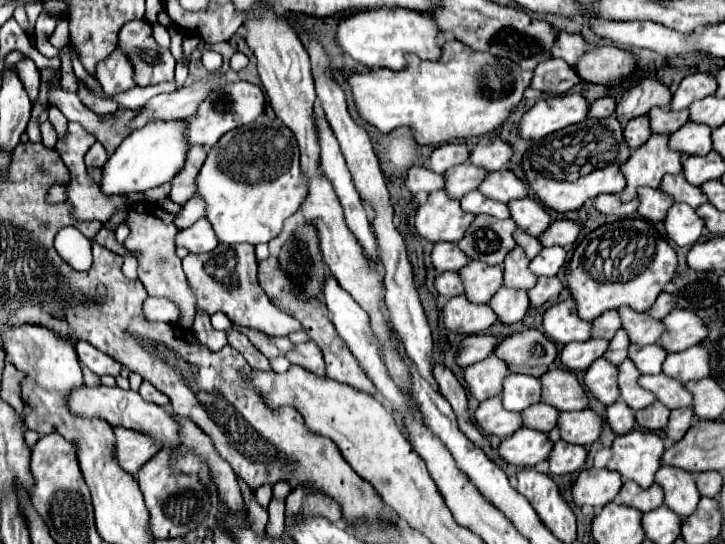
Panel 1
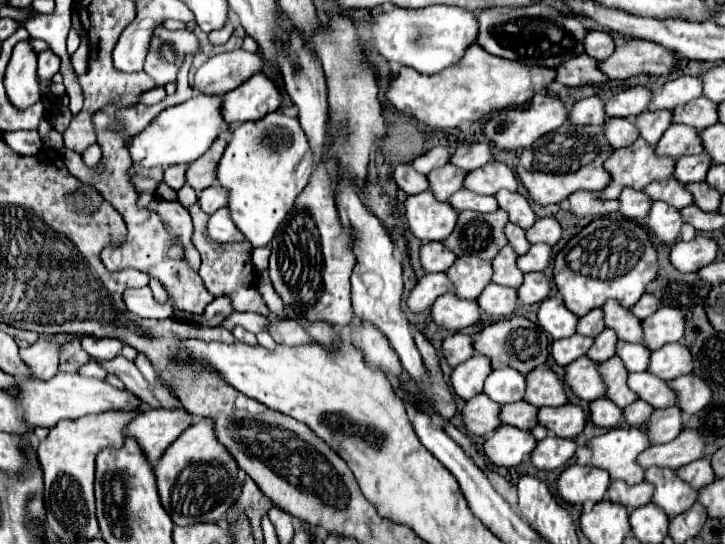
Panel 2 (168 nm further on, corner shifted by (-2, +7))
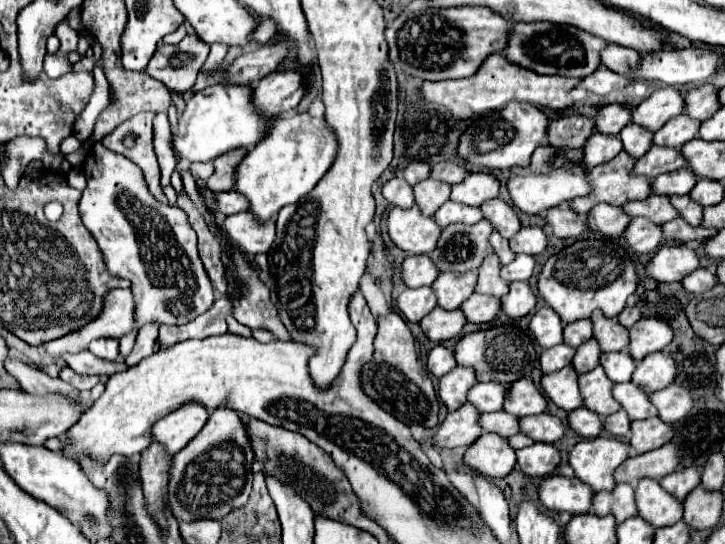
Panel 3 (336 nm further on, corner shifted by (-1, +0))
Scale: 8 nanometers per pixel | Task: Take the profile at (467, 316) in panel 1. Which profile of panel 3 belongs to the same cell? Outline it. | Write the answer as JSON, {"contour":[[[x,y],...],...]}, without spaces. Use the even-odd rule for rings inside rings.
{"contour":[[[435,307],[431,313],[427,313],[421,319],[421,329],[431,341],[447,341],[459,337],[465,323],[467,321],[461,309],[445,311],[441,307]]]}

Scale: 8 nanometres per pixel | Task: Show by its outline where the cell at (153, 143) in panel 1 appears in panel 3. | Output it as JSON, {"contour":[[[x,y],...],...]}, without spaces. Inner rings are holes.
{"contour":[[[211,85],[199,93],[193,93],[195,101],[187,101],[183,115],[179,117],[179,129],[173,135],[173,151],[177,159],[195,161],[213,161],[227,149],[251,147],[267,131],[269,119],[257,115],[251,105],[251,89],[239,85]]]}

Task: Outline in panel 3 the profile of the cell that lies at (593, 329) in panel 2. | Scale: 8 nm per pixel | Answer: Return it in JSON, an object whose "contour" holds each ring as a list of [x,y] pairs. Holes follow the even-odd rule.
{"contour":[[[581,319],[581,321],[575,321],[575,323],[569,323],[565,325],[565,343],[571,345],[571,347],[579,347],[583,345],[585,341],[589,341],[593,337],[593,323],[591,319]]]}

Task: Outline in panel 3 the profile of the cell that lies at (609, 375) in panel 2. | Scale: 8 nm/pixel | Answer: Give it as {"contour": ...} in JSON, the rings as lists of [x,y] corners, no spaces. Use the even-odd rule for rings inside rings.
{"contour":[[[595,367],[593,371],[579,375],[579,387],[585,407],[595,411],[603,419],[611,413],[617,413],[621,405],[617,405],[617,401],[613,399],[613,385],[615,383],[609,381],[609,377],[605,377],[605,369],[601,367]]]}

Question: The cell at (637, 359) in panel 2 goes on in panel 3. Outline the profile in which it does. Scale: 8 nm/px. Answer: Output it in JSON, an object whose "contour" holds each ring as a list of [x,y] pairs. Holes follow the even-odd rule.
{"contour":[[[619,351],[619,353],[603,353],[601,365],[605,367],[605,373],[613,383],[623,383],[631,381],[637,361],[633,361],[633,357],[629,357],[627,351]]]}

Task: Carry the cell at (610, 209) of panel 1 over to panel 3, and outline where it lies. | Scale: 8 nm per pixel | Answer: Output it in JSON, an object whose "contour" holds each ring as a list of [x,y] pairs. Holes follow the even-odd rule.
{"contour":[[[557,205],[557,207],[549,209],[545,219],[547,219],[547,225],[551,225],[553,235],[557,235],[561,239],[579,237],[585,233],[587,215],[575,213],[573,209],[569,209],[569,205]]]}

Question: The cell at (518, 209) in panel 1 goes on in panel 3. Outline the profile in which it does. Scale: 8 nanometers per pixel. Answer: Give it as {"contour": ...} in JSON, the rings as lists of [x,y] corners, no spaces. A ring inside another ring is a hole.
{"contour":[[[489,199],[485,201],[485,205],[481,205],[483,217],[489,219],[493,223],[493,227],[501,233],[501,237],[511,239],[513,235],[519,233],[521,229],[521,221],[515,213],[515,209],[511,205],[507,205],[501,199]]]}

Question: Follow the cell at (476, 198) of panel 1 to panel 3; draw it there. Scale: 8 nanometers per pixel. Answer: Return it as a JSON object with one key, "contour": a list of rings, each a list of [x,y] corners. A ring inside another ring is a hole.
{"contour":[[[447,201],[443,203],[437,213],[433,215],[435,221],[441,225],[441,227],[447,227],[451,223],[467,223],[467,225],[473,225],[477,221],[481,221],[481,209],[473,209],[469,205],[457,205],[455,201]]]}

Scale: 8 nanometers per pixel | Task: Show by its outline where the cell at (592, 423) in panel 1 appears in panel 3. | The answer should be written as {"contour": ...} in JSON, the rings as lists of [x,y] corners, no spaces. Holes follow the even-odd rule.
{"contour":[[[551,413],[521,417],[519,425],[521,425],[521,433],[541,443],[557,443],[565,435],[565,429],[567,429],[565,423],[557,415],[551,415]]]}

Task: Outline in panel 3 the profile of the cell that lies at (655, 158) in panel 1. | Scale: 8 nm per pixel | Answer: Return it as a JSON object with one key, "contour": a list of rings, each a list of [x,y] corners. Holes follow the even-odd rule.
{"contour":[[[621,151],[613,161],[605,165],[597,165],[589,171],[589,181],[593,191],[585,197],[573,199],[569,205],[577,213],[589,213],[597,203],[611,203],[611,205],[625,205],[633,199],[645,199],[653,193],[651,179],[645,175],[633,175],[635,157]]]}

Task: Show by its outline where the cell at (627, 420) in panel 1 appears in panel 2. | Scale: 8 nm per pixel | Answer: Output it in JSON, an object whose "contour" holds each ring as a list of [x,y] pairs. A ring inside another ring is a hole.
{"contour":[[[598,398],[590,402],[590,420],[602,428],[616,428],[622,422],[622,410],[608,398]]]}

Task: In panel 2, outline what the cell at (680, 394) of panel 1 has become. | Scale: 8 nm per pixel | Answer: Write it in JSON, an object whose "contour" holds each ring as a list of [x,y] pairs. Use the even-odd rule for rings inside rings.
{"contour":[[[638,372],[628,376],[628,388],[634,390],[634,394],[648,402],[652,408],[666,408],[674,406],[674,392],[670,394],[670,388],[666,382],[662,382],[658,376],[652,376],[648,372]]]}

